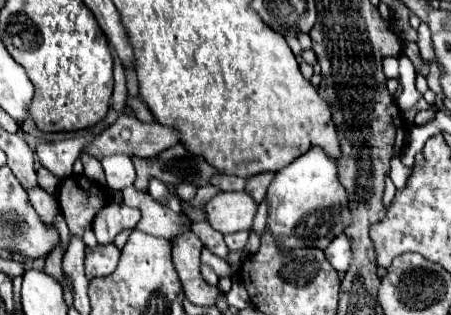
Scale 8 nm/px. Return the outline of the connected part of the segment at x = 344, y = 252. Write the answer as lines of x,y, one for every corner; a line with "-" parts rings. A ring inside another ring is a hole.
339,235
331,241
331,245
325,249
325,255
329,259
329,263
339,271
339,275
345,275
347,269
351,267
351,243
347,241
345,235

